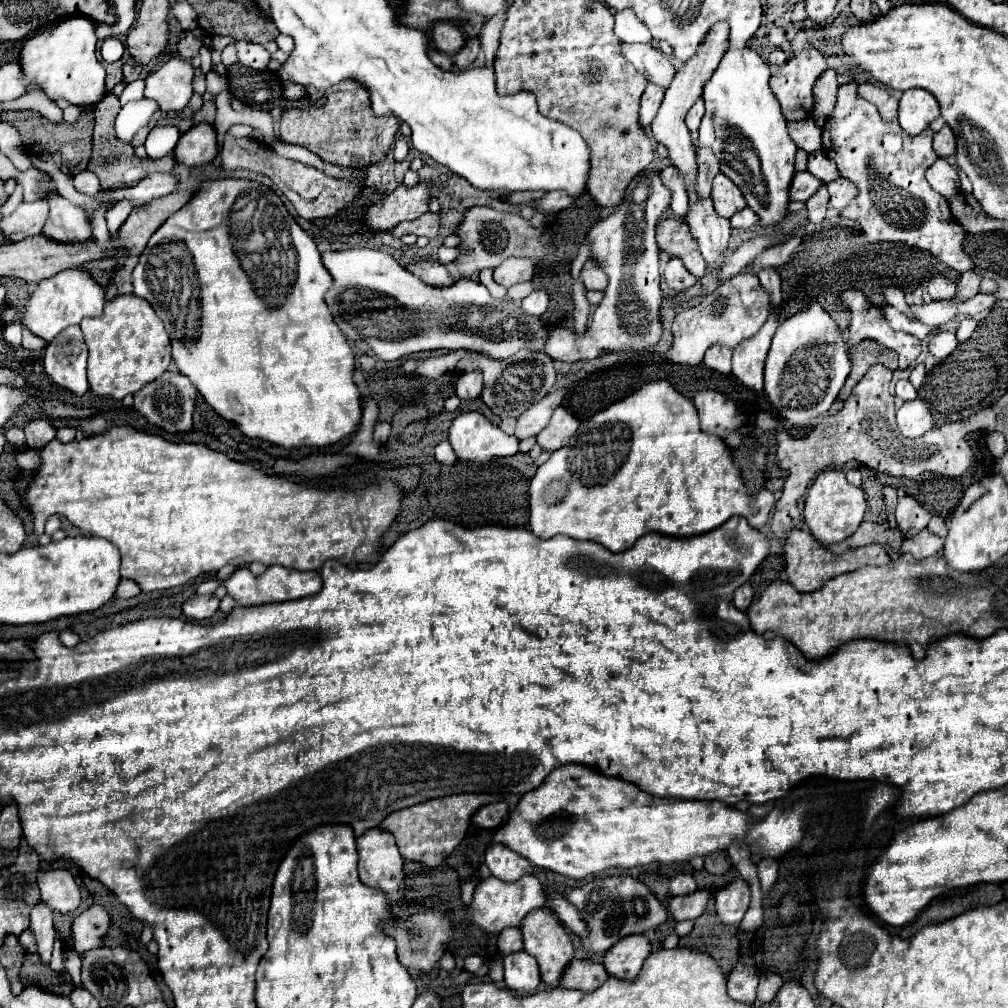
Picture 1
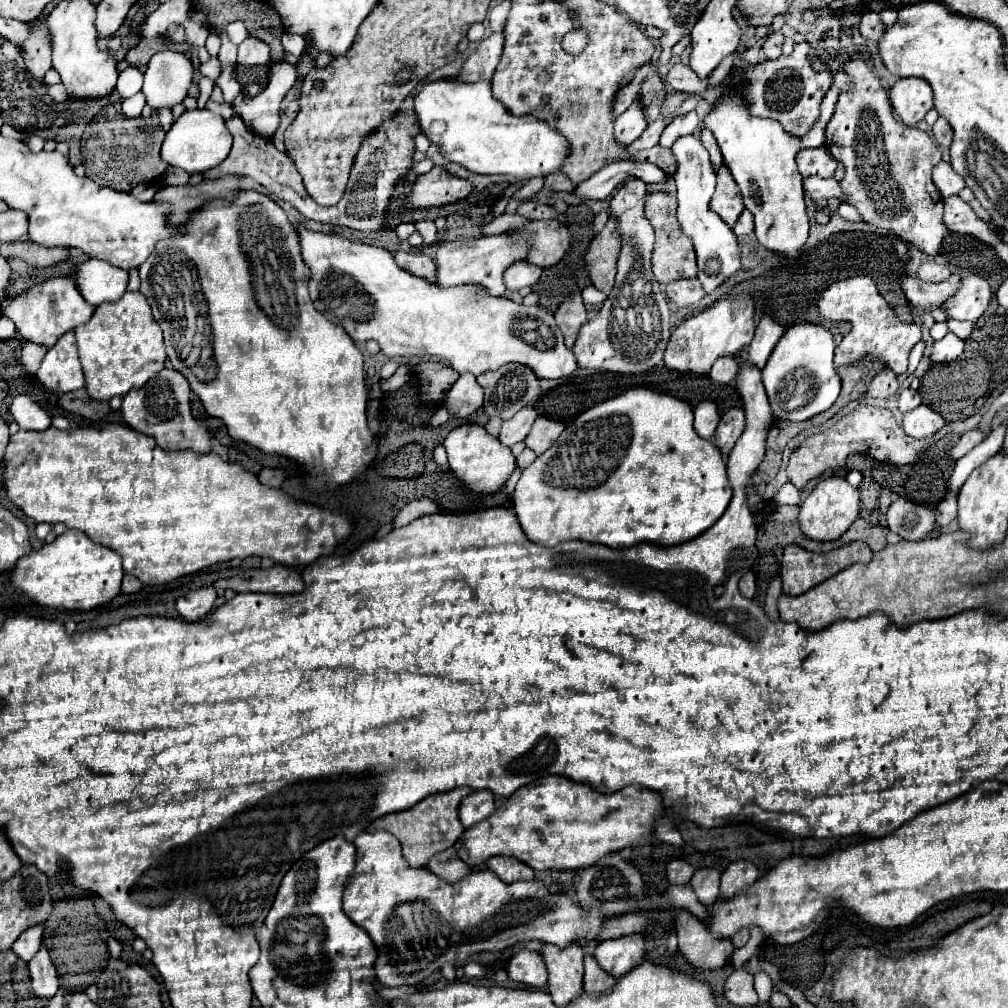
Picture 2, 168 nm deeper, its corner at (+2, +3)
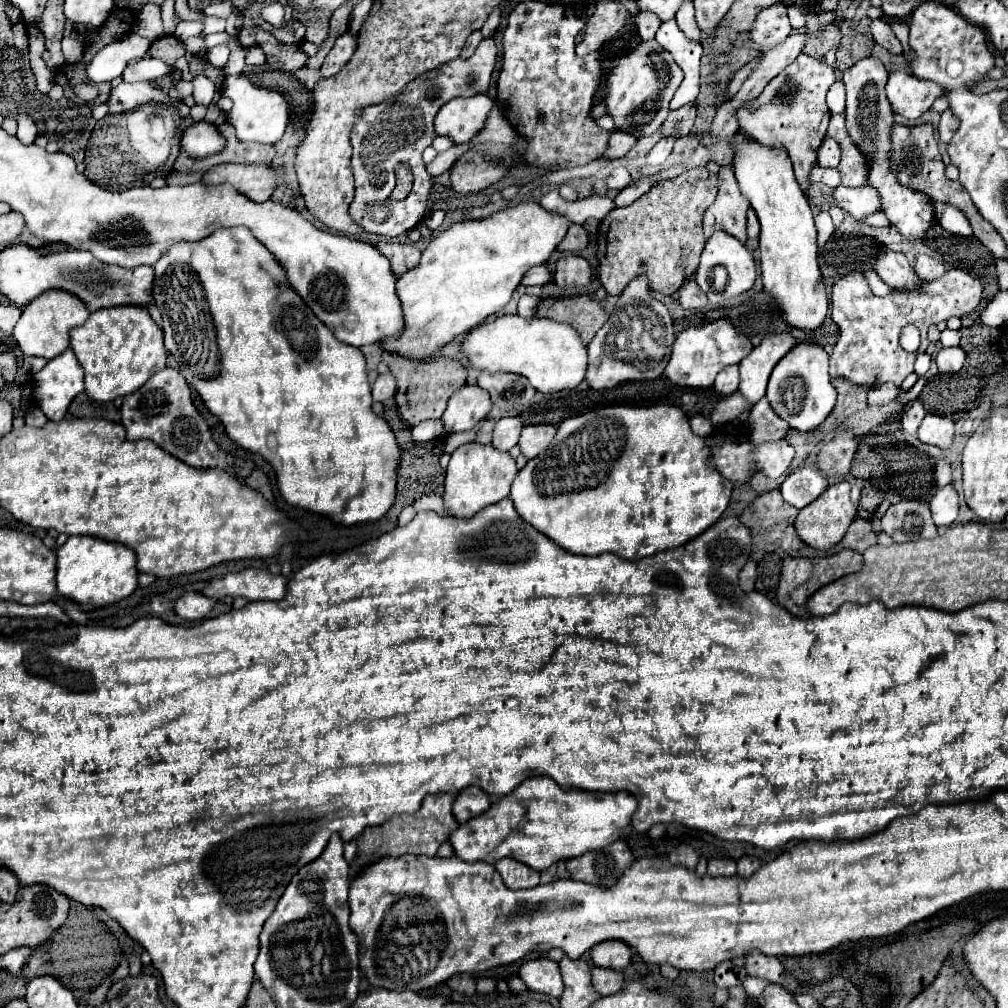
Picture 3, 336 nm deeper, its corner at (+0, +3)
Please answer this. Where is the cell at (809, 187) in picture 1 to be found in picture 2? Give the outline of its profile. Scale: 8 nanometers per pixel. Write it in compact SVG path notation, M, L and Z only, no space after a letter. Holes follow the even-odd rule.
M809 177L809 179L805 179L803 187L805 187L805 193L815 201L819 201L819 199L839 199L839 201L843 201L843 189L841 189L839 181L835 181L835 179Z

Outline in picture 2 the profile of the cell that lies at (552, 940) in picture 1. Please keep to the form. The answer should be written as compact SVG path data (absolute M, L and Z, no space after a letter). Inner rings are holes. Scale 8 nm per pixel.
M543 945L543 959L549 971L549 993L557 1007L567 1007L583 993L583 949L579 945Z

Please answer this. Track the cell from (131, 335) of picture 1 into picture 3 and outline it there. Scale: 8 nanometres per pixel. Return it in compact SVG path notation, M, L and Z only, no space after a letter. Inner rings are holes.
M141 305L107 307L91 313L83 325L71 329L71 349L85 369L85 393L101 403L137 391L167 363L163 331L151 319L149 309Z

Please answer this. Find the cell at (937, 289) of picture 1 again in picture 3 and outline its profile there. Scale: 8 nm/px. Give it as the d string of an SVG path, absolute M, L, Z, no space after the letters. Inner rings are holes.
M919 255L919 257L915 259L915 273L917 273L923 281L935 281L935 279L943 277L945 267L943 267L939 261L935 261L933 257L929 257L929 255Z

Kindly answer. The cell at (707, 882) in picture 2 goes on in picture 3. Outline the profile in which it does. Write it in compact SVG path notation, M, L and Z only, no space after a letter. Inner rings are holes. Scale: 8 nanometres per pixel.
M711 859L707 865L707 873L711 877L731 877L735 875L735 861L733 859Z

